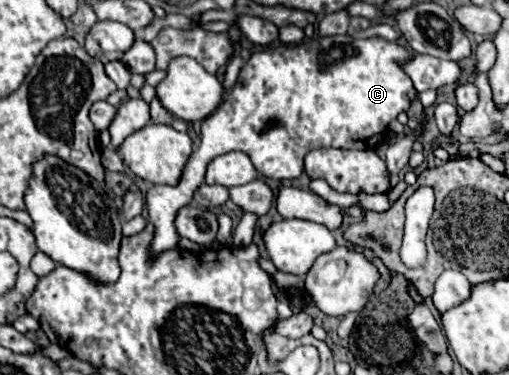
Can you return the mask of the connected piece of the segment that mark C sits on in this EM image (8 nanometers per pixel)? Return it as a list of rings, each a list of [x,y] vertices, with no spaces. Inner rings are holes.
[[[334,35],[318,39],[306,39],[296,47],[272,45],[264,51],[252,53],[252,57],[242,65],[234,89],[226,101],[210,113],[202,123],[202,143],[192,153],[190,161],[184,167],[182,179],[176,187],[170,185],[152,185],[146,193],[148,219],[154,225],[154,237],[148,247],[148,255],[154,257],[162,251],[178,247],[178,233],[174,227],[176,213],[192,201],[194,191],[204,183],[204,173],[208,163],[228,151],[244,151],[250,155],[258,173],[270,179],[296,179],[304,171],[304,157],[310,149],[318,147],[342,147],[342,149],[370,149],[378,147],[392,119],[398,113],[408,111],[410,101],[418,91],[414,89],[412,79],[404,73],[404,63],[412,61],[414,53],[406,51],[398,43],[390,43],[382,37],[352,39],[348,35]]]

